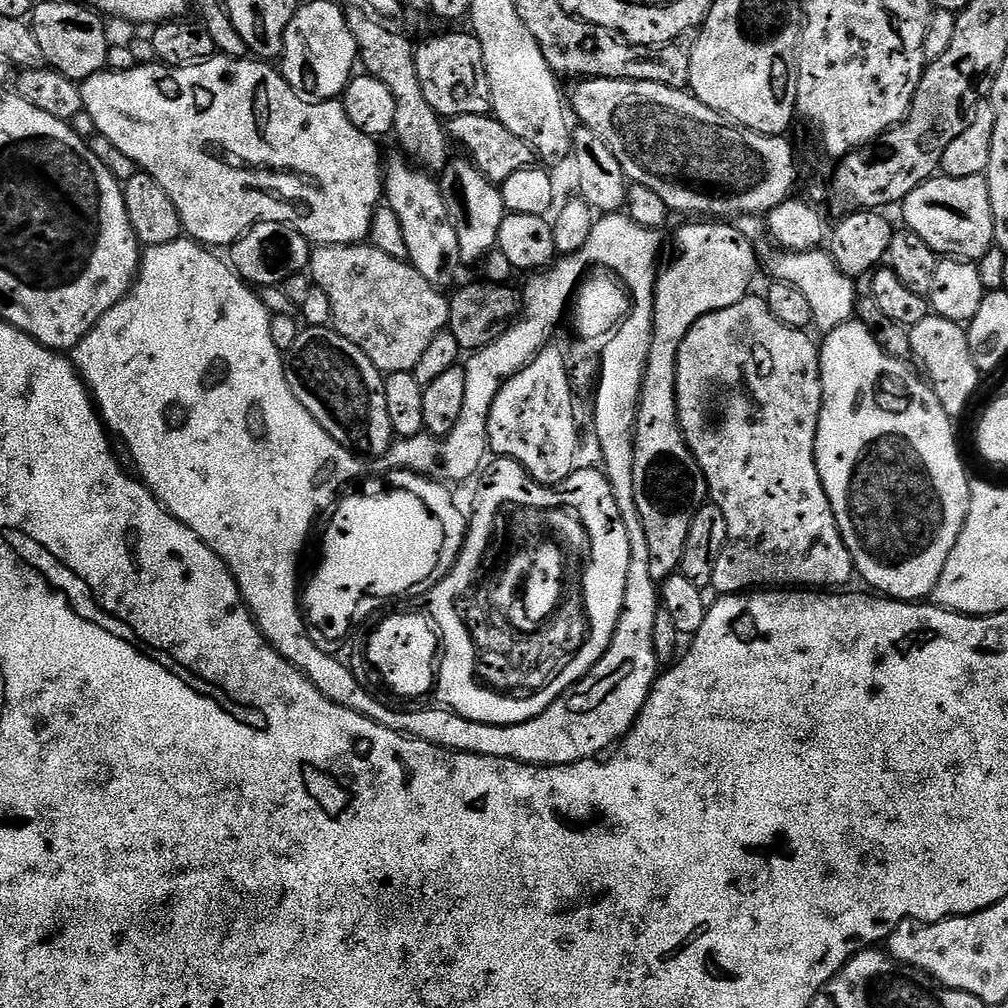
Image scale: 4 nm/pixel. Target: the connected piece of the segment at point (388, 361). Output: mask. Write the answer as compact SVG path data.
M371 243L317 247L310 261L311 272L311 283L326 290L332 303L331 327L342 338L350 338L382 374L415 372L430 342L449 327L449 297L426 282L407 260L390 258Z

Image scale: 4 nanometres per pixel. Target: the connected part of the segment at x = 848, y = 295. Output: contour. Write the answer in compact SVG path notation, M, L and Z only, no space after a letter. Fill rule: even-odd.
M759 215L739 217L738 226L742 234L746 234L746 238L750 238L750 242L756 247L759 263L763 267L764 264L768 267L768 272L772 275L771 279L781 280L790 286L798 286L798 290L806 294L810 302L813 325L817 329L820 327L821 333L833 332L838 326L849 323L855 317L857 281L838 267L831 251L789 252L773 243L766 231L765 221Z

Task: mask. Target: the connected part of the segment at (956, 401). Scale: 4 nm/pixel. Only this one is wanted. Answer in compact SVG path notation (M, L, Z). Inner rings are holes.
M930 314L908 330L912 356L921 364L919 367L926 373L926 379L938 394L946 414L959 418L968 408L968 399L976 392L982 373L970 354L968 330L965 325L950 322L950 318Z

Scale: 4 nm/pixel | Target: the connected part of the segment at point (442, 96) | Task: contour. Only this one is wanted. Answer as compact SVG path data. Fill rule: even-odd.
M471 31L448 32L445 36L436 36L425 44L417 43L416 65L418 66L418 82L422 82L422 94L426 94L426 102L434 106L434 110L442 118L454 116L486 116L492 110L492 95L490 94L490 82L486 78L486 62L482 58L482 46L478 38Z

